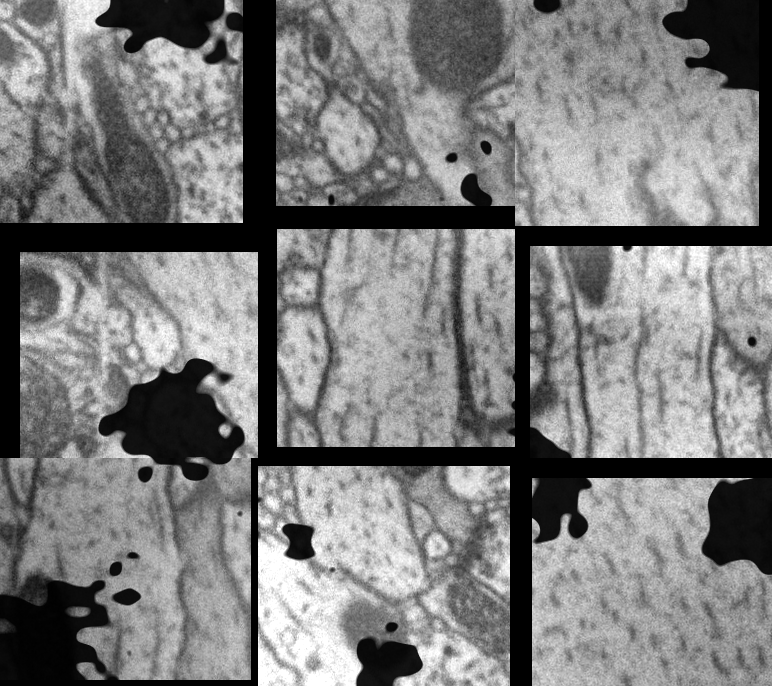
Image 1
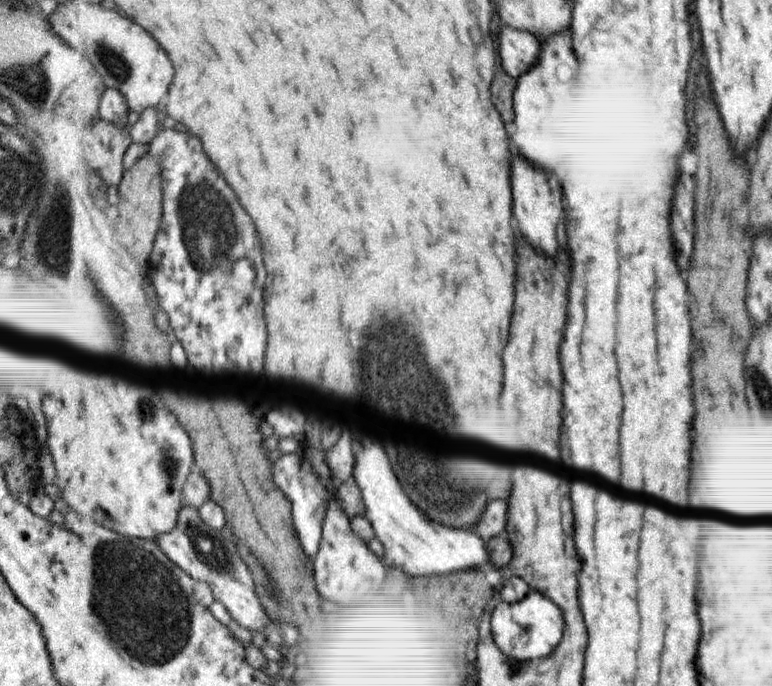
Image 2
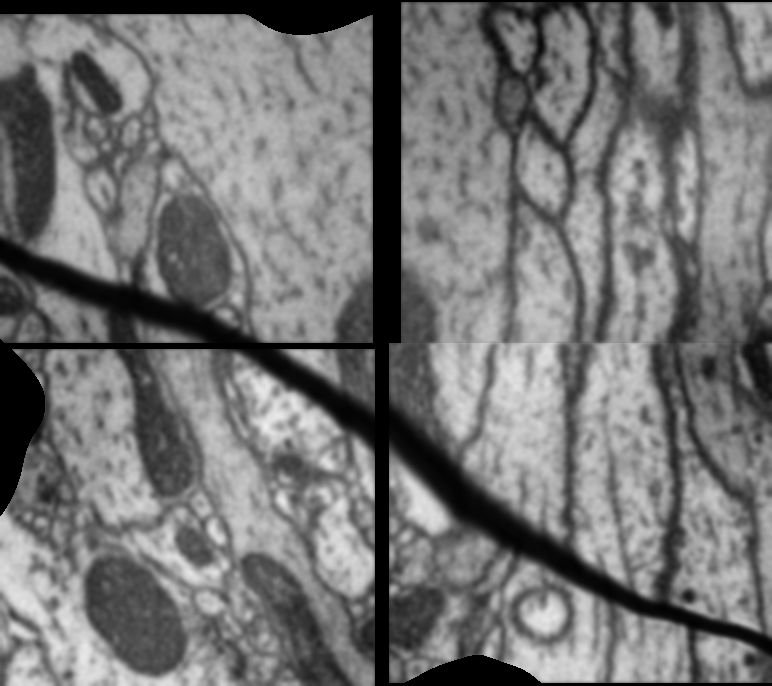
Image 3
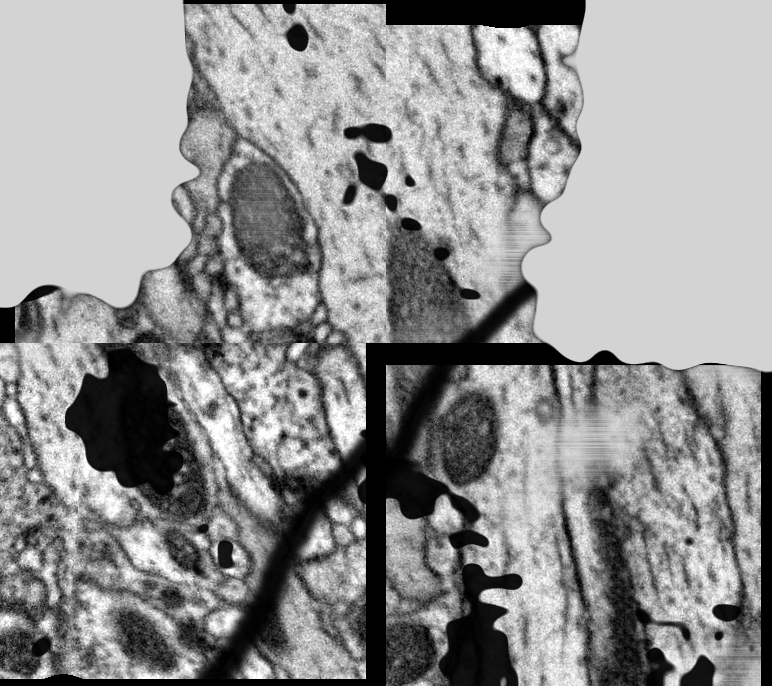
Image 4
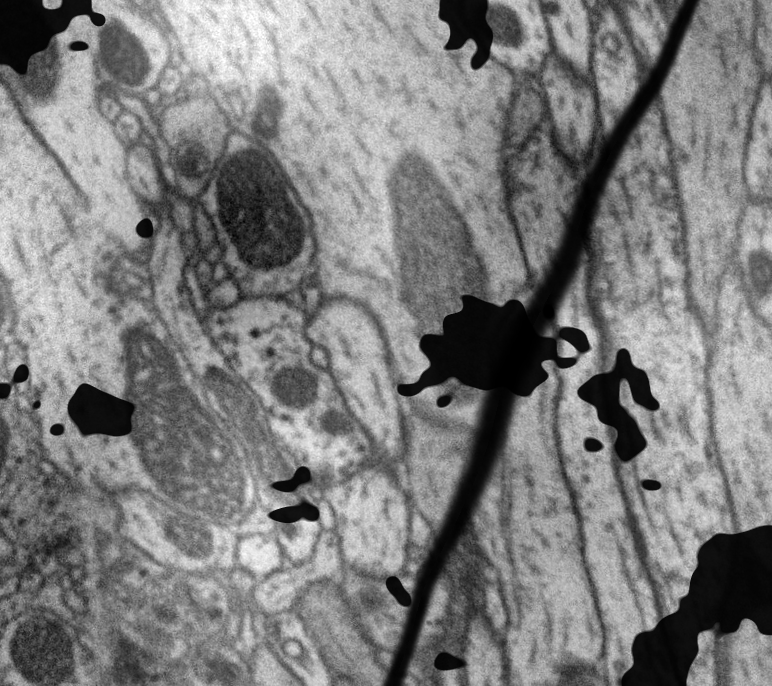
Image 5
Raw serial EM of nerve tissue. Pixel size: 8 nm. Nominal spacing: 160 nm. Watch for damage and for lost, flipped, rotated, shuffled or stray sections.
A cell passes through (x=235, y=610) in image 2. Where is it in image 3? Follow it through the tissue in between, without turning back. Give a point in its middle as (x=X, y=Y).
(x=180, y=542)

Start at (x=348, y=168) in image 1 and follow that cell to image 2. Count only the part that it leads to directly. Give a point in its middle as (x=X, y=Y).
(x=345, y=570)

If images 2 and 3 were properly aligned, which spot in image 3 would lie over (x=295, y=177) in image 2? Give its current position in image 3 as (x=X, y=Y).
(x=267, y=208)

